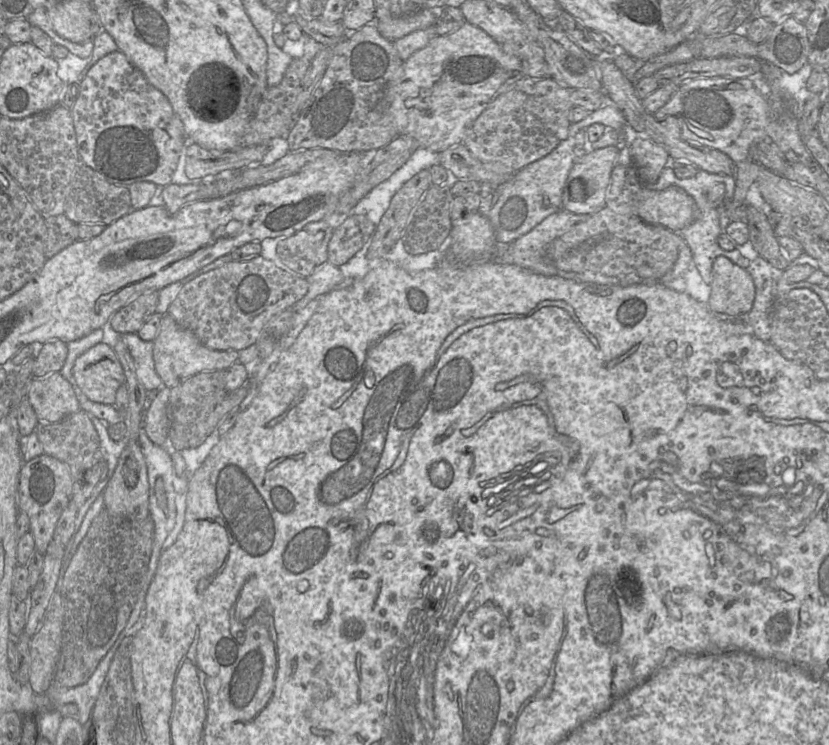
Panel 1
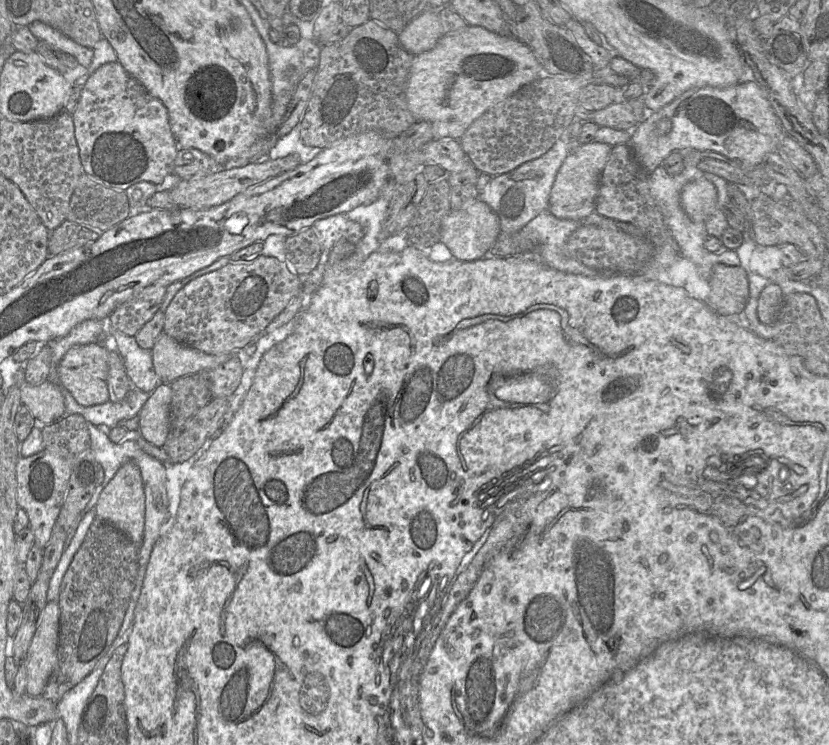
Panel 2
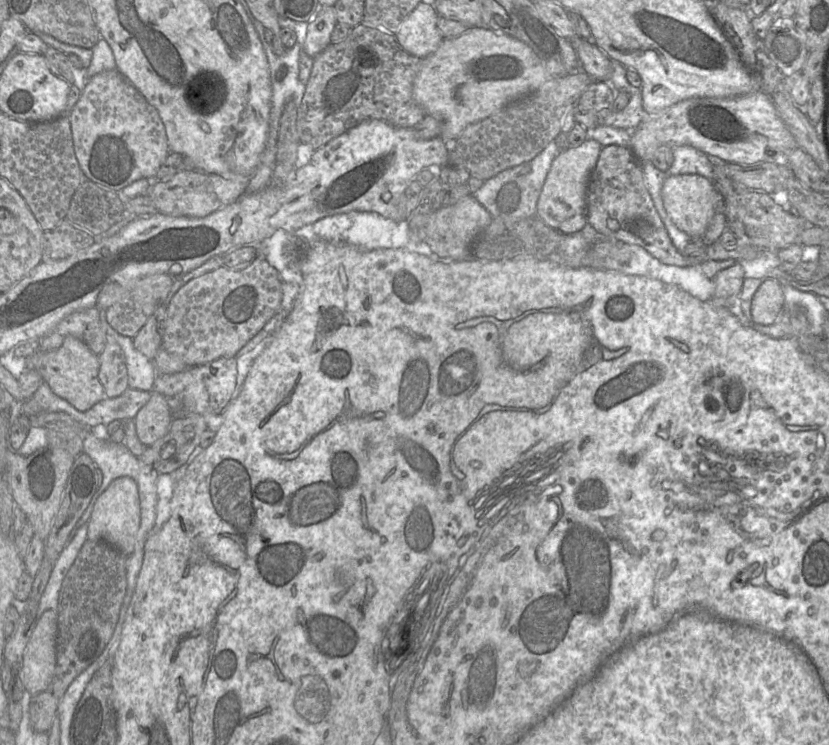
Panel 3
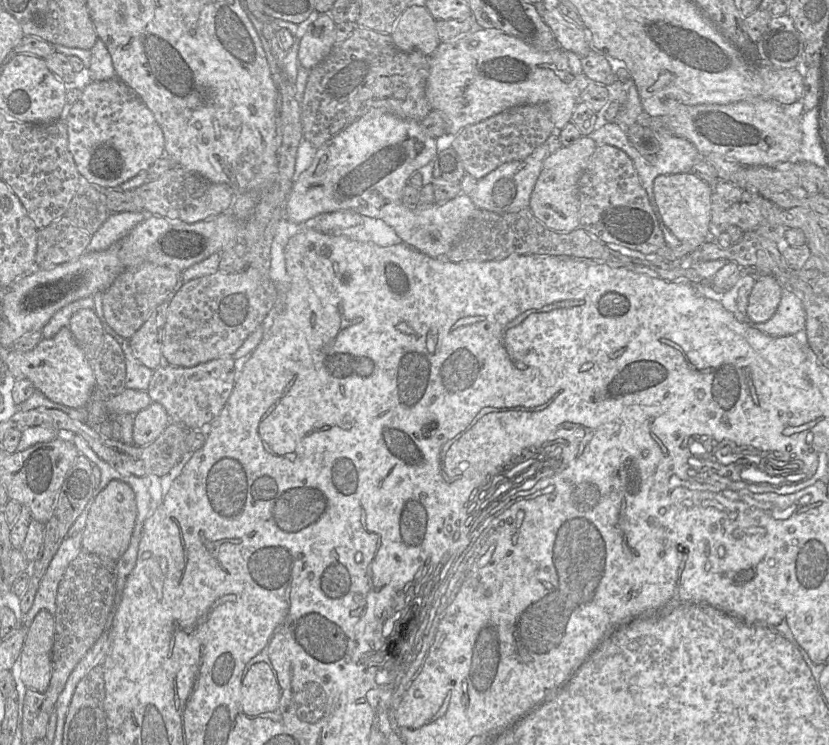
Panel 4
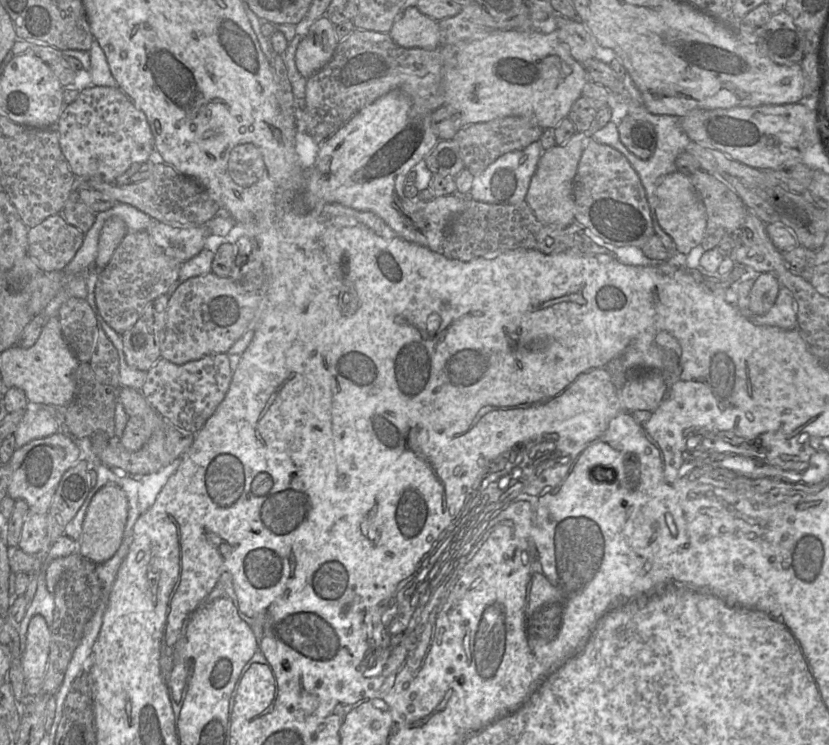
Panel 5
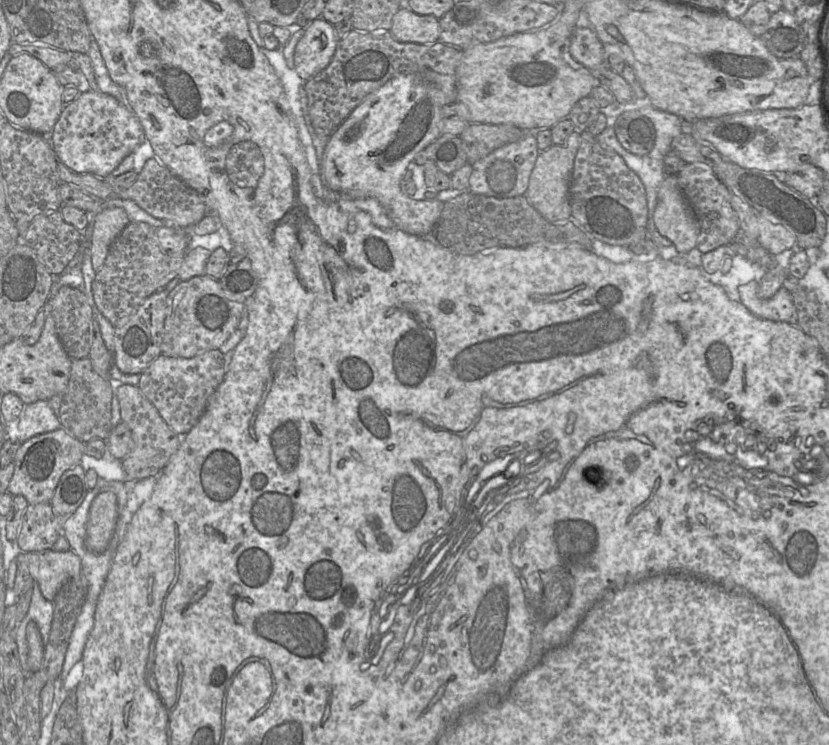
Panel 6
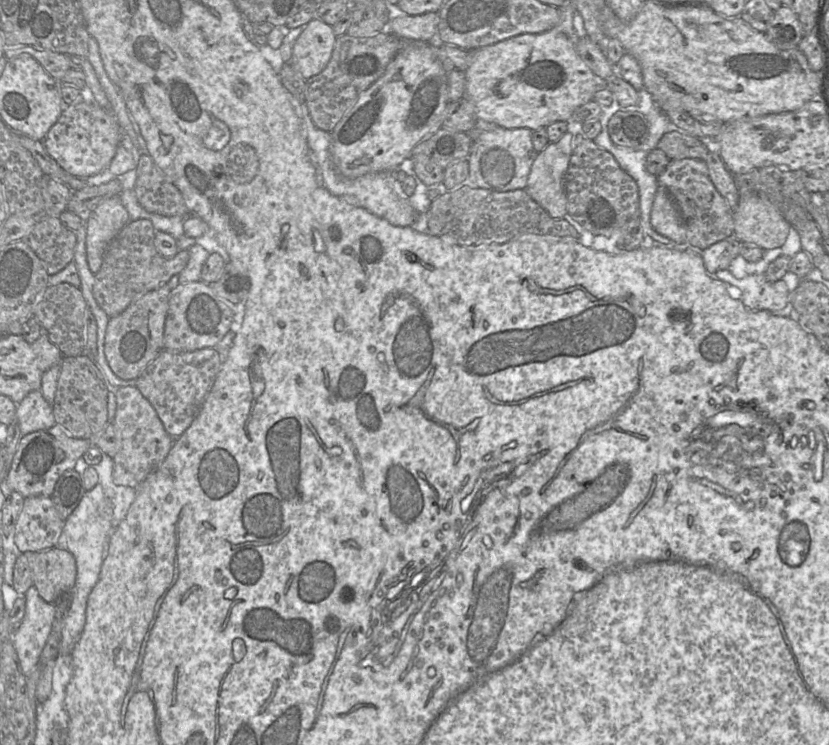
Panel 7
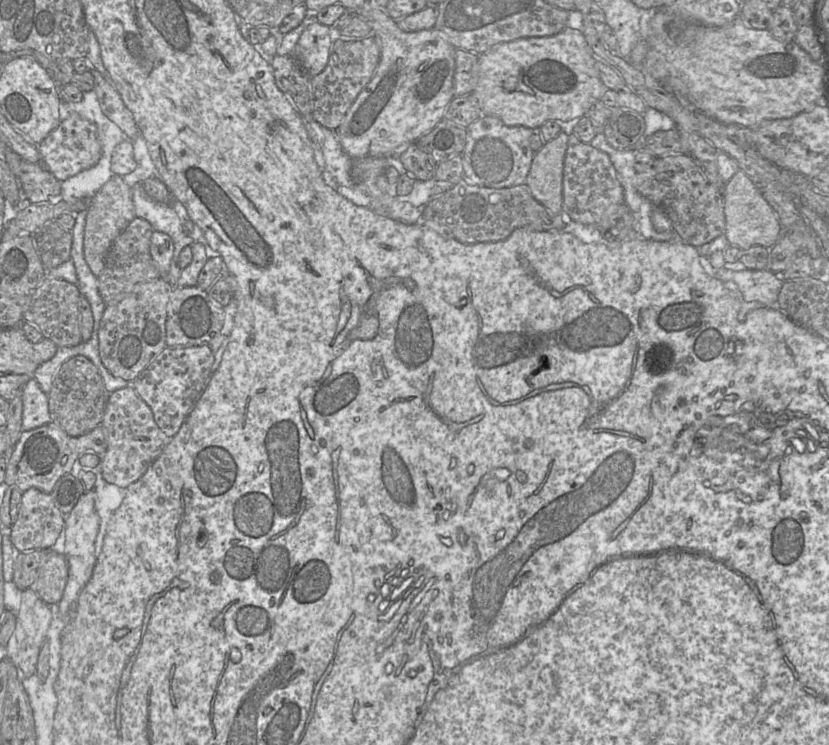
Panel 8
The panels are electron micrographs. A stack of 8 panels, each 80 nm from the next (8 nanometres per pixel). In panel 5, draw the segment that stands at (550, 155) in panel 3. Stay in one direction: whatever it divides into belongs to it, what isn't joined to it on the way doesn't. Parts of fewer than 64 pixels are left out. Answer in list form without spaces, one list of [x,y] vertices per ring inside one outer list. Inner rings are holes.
[[[535,141],[522,150],[500,156],[483,172],[474,176],[469,199],[491,204],[517,204],[525,201],[531,179],[544,151],[541,142]]]

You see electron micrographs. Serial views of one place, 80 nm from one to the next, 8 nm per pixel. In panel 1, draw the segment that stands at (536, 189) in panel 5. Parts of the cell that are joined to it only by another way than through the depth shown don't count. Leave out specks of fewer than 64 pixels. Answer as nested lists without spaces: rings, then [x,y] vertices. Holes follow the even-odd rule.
[[[617,146],[592,150],[576,160],[566,179],[562,192],[562,210],[574,214],[593,214],[605,207],[607,187],[613,167],[618,159]]]

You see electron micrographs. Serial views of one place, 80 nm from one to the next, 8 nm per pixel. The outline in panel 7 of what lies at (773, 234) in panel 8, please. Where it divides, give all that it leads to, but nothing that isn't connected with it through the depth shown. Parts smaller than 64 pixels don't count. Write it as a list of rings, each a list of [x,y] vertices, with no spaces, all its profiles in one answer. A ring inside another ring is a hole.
[[[739,186],[739,195],[739,203],[733,212],[733,236],[764,250],[783,246],[792,227],[780,212],[747,186]]]

